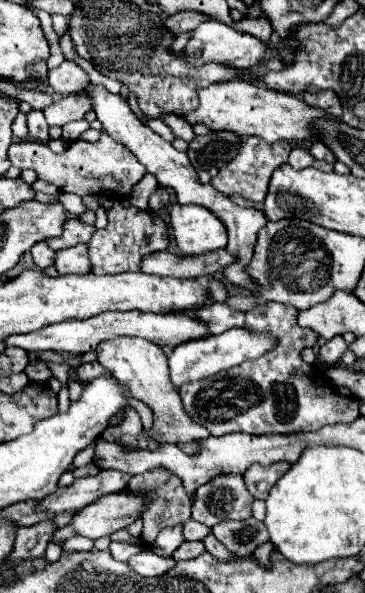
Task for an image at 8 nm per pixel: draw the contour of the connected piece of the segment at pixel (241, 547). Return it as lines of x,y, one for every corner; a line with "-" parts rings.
227,520
213,526
213,536
235,556
251,556
253,550
269,540
269,532
263,522
251,520

